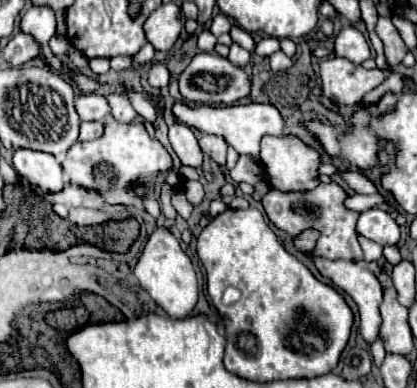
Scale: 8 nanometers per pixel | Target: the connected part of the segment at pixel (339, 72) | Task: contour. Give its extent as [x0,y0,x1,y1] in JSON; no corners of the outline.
[320,56,388,106]

